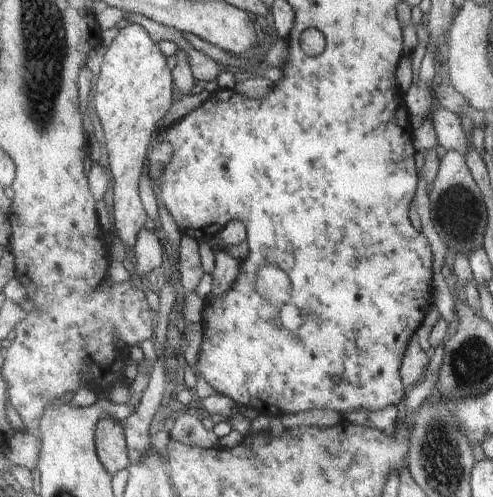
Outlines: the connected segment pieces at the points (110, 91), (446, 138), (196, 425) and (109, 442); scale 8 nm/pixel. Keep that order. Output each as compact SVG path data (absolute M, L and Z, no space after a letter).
M139 24L120 29L110 47L106 48L96 82L94 115L114 178L112 230L129 248L136 248L143 224L147 222L147 212L139 196L139 178L145 168L149 146L154 142L153 132L173 104L175 86L168 57L161 52L159 43L153 42L147 30Z
M438 105L433 107L429 115L437 143L443 147L443 151L451 150L464 157L470 140L467 140L460 118Z
M185 412L173 416L173 425L169 427L172 440L179 440L185 446L195 446L209 450L218 443L218 439L212 430L206 430L195 416L189 416Z
M104 415L96 429L95 448L101 464L109 474L114 475L129 467L123 421Z

